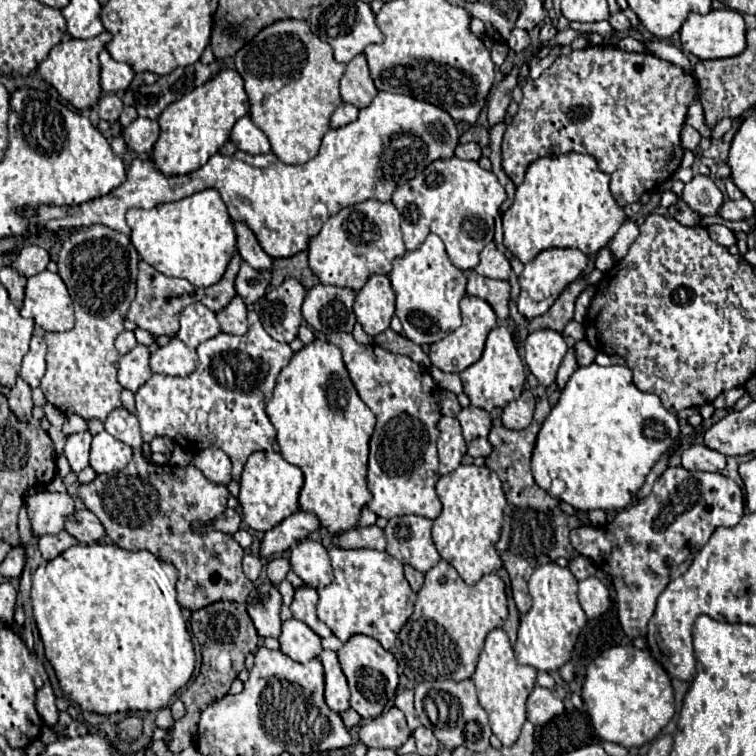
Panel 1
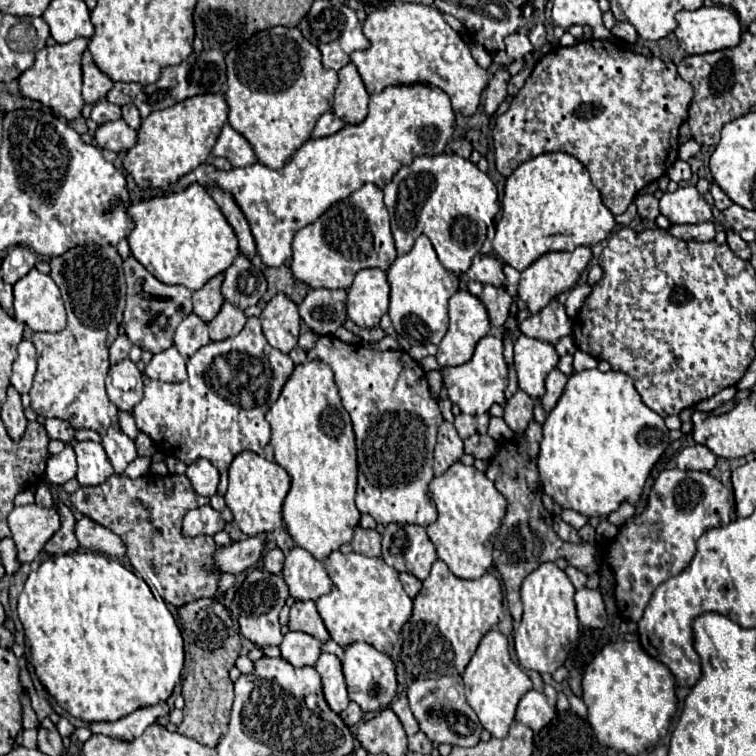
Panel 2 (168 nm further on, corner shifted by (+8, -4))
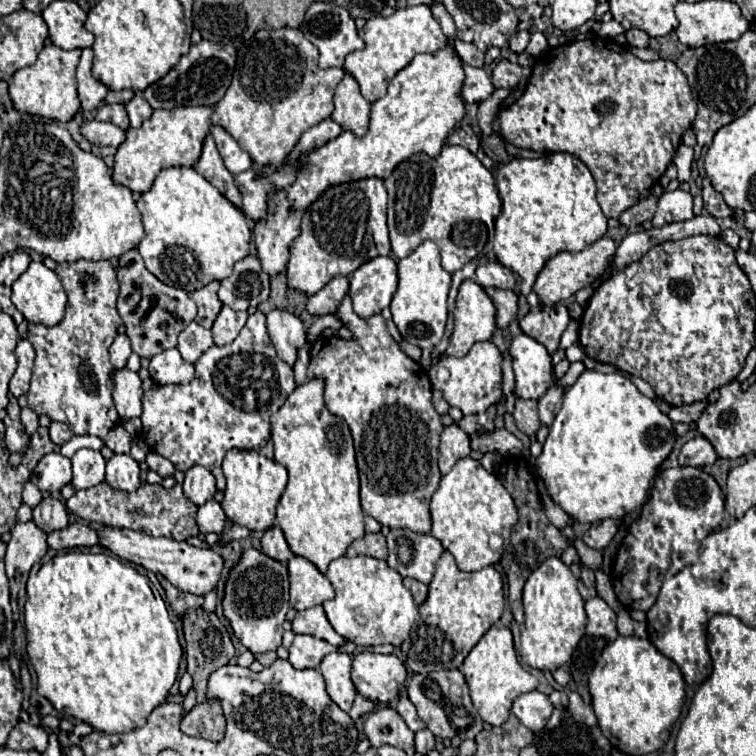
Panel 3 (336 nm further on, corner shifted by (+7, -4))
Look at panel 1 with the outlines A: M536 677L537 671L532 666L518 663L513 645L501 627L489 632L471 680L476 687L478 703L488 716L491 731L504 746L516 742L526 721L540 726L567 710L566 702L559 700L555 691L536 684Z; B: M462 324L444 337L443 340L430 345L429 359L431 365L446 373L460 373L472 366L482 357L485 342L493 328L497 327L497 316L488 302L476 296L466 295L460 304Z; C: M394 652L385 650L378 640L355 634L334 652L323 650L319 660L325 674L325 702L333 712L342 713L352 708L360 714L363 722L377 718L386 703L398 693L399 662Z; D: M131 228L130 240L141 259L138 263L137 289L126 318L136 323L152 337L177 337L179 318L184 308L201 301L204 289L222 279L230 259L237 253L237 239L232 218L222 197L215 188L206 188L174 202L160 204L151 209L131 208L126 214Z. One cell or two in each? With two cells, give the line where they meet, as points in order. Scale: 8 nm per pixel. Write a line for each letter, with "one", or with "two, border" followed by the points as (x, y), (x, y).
A: two, border (537, 685), (526, 698), (527, 720)
B: one
C: two, border (337, 652), (336, 655), (341, 671), (350, 690), (349, 704), (351, 706)
D: two, border (141, 261), (149, 263), (158, 271), (168, 276), (183, 277), (203, 289)

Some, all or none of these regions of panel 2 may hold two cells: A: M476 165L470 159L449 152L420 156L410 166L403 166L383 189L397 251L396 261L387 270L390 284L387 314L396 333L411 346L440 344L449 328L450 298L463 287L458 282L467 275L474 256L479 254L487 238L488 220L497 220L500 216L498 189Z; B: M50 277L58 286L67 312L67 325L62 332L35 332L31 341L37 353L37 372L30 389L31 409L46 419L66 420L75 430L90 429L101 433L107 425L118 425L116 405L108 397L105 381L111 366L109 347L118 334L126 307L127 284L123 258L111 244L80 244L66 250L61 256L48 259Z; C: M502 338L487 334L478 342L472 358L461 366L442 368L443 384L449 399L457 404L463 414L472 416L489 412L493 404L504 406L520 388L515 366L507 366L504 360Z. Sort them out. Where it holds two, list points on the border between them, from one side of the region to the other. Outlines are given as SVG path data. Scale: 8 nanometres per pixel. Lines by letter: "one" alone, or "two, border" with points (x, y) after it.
A: two, border (397, 255), (411, 248), (415, 240), (424, 234), (439, 261), (461, 278)
B: one
C: two, border (509, 367), (507, 369), (507, 385), (503, 392), (506, 400)

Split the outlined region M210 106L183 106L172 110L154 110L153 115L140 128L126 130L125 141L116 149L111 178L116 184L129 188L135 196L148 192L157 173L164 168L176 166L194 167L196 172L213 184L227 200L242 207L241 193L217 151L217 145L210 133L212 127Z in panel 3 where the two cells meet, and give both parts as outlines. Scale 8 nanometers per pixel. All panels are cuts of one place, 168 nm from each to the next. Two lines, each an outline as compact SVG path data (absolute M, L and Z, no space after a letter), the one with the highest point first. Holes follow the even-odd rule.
M183 106L172 110L154 110L153 115L140 128L126 130L125 141L116 149L111 178L116 184L129 188L135 196L148 192L157 173L176 166L195 167L202 152L206 133L212 127L210 106Z
M206 133L206 138L202 144L201 157L199 157L199 161L194 168L210 184L213 184L227 200L230 200L235 206L242 207L241 193L238 192L238 188L235 186L234 174L231 174L225 168L211 133Z

